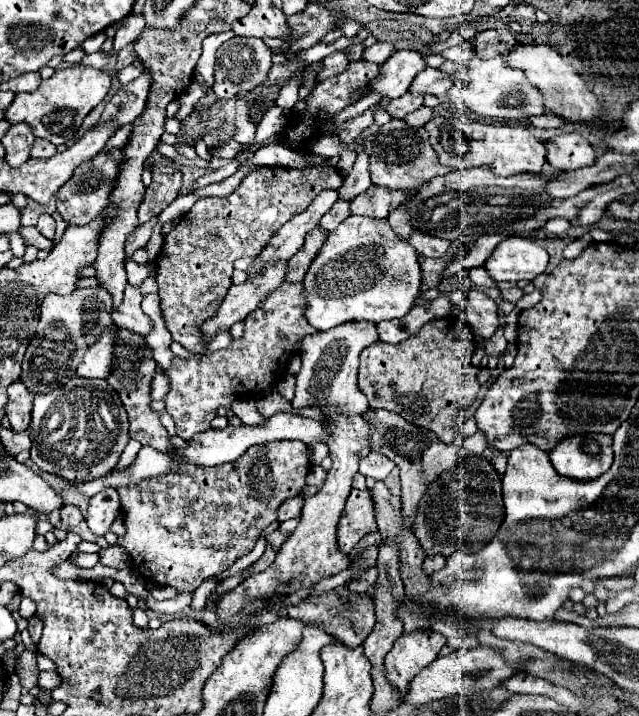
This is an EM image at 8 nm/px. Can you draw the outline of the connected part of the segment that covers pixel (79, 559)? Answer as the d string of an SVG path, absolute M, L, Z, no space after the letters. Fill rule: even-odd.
M74 550L72 556L74 556L74 564L78 568L92 568L92 566L98 564L98 554L86 554L86 552Z

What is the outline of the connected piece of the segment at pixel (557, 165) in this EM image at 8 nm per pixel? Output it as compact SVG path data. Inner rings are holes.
M560 134L554 140L546 142L546 160L554 170L578 170L588 164L594 164L596 152L590 142L580 134Z

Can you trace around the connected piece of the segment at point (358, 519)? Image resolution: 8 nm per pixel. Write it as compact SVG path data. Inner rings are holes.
M352 490L346 500L346 512L338 522L338 546L344 554L358 544L360 538L378 530L374 500L368 490Z

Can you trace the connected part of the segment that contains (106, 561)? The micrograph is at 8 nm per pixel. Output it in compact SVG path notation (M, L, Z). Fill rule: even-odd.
M108 546L108 548L100 550L98 554L100 554L100 564L104 564L104 566L116 568L116 570L130 566L130 556L122 546Z

